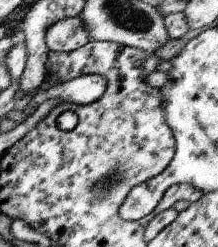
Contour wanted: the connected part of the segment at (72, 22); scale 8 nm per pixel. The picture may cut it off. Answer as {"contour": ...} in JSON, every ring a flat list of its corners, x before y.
{"contour":[[80,16,55,21,45,33,48,49,57,52,74,51,90,40]]}

